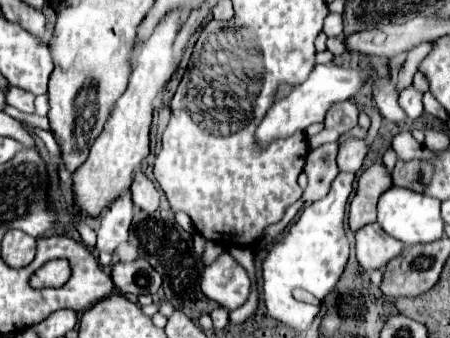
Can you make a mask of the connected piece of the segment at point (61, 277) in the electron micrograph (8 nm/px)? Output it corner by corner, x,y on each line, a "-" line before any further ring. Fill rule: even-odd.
64,258
50,260
30,276
30,286
58,288
58,286
64,286
68,282
68,278
70,278
70,264

